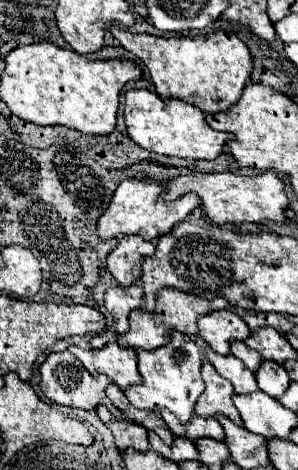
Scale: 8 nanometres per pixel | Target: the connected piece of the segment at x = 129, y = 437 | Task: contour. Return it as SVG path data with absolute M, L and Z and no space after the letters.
M101 406L101 408L97 410L97 414L99 414L101 422L103 422L107 428L111 428L119 452L125 452L129 446L131 446L131 448L137 448L137 450L141 450L141 452L147 452L147 450L149 450L147 430L145 430L143 426L133 424L133 422L129 422L129 420L115 420L105 406Z

